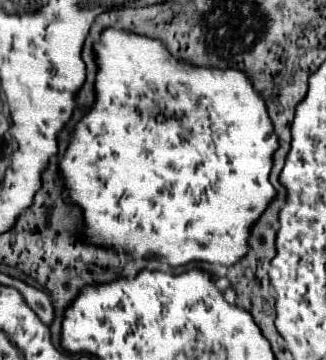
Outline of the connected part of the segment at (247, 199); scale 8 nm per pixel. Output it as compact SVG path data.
M107 28L101 34L101 40L95 44L95 52L97 52L97 64L99 64L99 72L95 80L97 100L95 100L95 106L89 110L89 114L85 114L83 120L75 126L73 140L69 142L69 148L65 150L65 156L59 162L71 202L79 204L85 214L83 234L93 244L99 242L101 246L109 246L119 252L133 254L135 258L163 258L163 262L167 262L169 266L185 266L193 260L207 260L221 266L235 264L241 256L247 254L247 238L249 238L251 226L255 224L255 220L263 214L263 210L275 196L275 188L269 182L269 172L271 172L273 152L277 150L279 144L277 144L277 136L273 134L273 124L267 116L263 98L253 90L249 78L239 70L193 68L193 66L175 62L163 50L163 44L159 40L149 40L145 36L129 34L125 30Z

